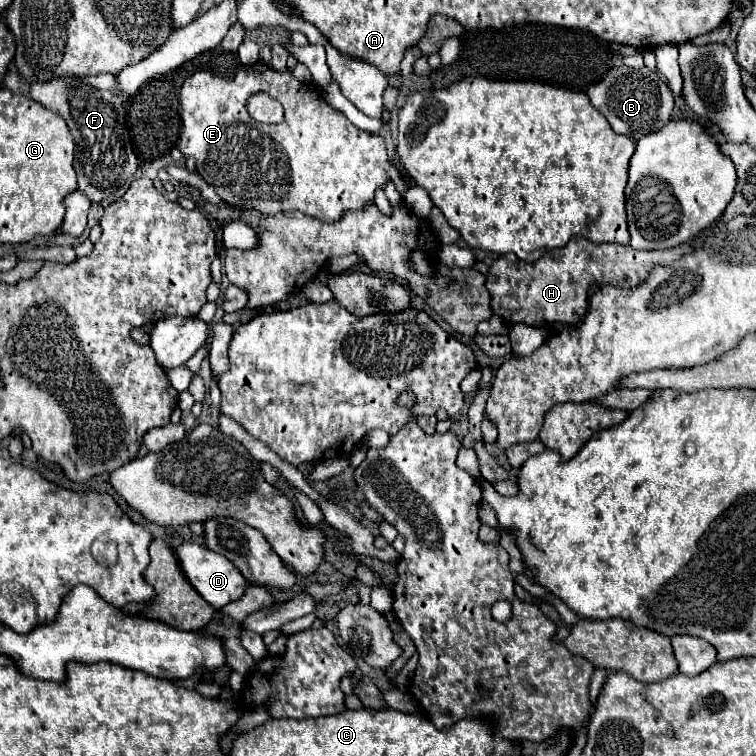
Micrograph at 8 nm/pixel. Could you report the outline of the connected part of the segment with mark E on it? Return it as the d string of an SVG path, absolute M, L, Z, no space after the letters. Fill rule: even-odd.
M216 47L212 53L202 53L200 57L196 57L196 61L192 61L192 73L184 79L180 87L180 119L182 127L178 149L184 157L196 159L200 177L208 181L216 189L216 193L232 205L252 207L268 215L296 209L320 221L334 223L342 217L344 211L362 209L366 203L374 201L376 187L384 187L388 179L394 181L400 195L408 189L400 173L388 163L386 145L380 135L354 127L342 115L342 111L332 109L322 99L318 89L308 87L306 83L294 79L290 73L274 71L262 61L258 61L256 65L240 65L240 61L236 61L236 53L224 53L224 49L220 47ZM256 91L272 93L274 99L282 103L282 123L264 125L250 121L246 99Z

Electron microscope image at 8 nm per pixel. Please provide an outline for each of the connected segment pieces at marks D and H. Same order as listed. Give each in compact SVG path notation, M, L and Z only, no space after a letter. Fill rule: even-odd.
M184 543L184 545L176 547L176 555L178 555L180 567L182 567L184 575L188 577L188 581L216 609L224 607L230 601L236 601L236 597L242 597L244 589L248 589L248 585L250 585L248 579L240 573L240 569L236 569L224 555L214 553L214 551L206 549L204 545Z
M572 237L568 245L544 253L544 257L534 263L524 263L514 253L506 253L494 261L486 275L486 287L492 293L492 311L506 323L542 325L560 321L566 325L576 325L586 315L590 285L608 283L616 287L634 287L648 277L654 265L670 265L688 253L688 247L692 247L692 243L666 251L636 251L630 245L598 245L586 237Z

